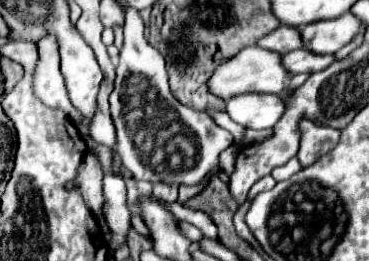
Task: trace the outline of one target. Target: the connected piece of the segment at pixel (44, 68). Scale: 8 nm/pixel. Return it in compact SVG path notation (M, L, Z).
M54 35L42 37L38 41L38 49L42 53L38 61L38 73L34 75L34 91L42 101L50 107L62 109L72 121L78 121L78 111L68 99L64 77L60 73L60 55L58 55L58 41Z

